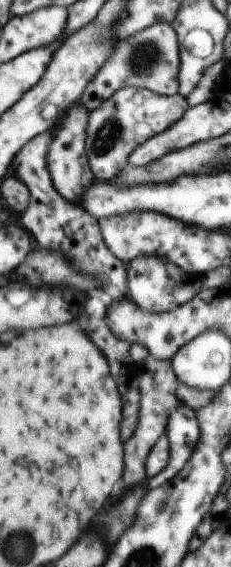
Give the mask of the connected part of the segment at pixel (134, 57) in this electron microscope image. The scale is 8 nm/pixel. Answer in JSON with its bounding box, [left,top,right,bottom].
[81,23,181,112]

